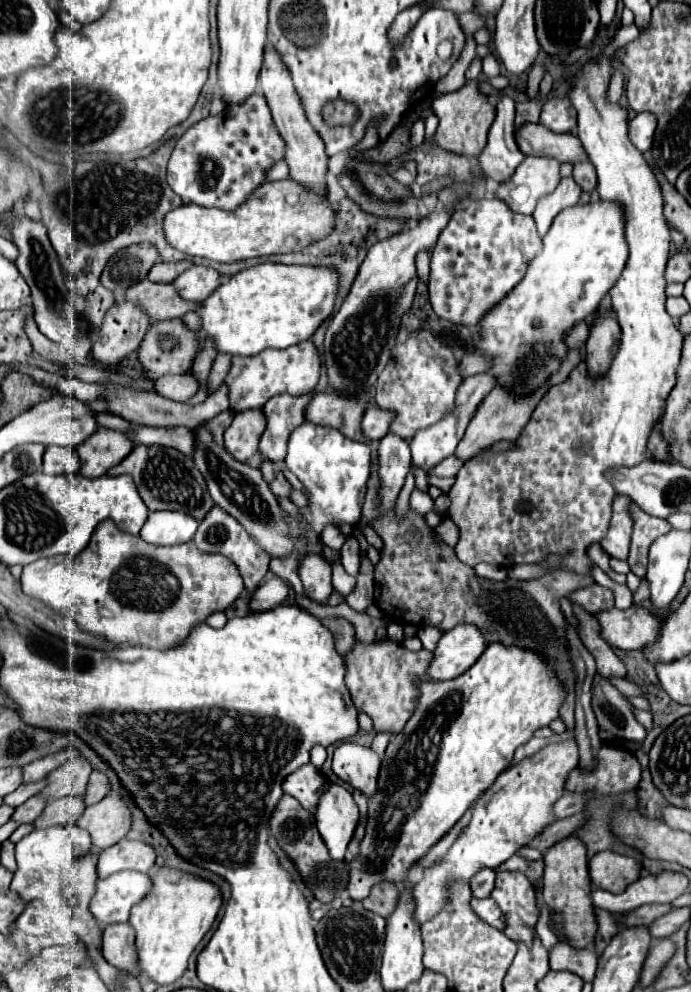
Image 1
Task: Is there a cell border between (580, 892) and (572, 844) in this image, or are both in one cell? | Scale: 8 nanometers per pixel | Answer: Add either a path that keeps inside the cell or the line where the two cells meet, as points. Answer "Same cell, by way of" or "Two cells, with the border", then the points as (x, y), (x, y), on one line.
Same cell, by way of (572, 887)

